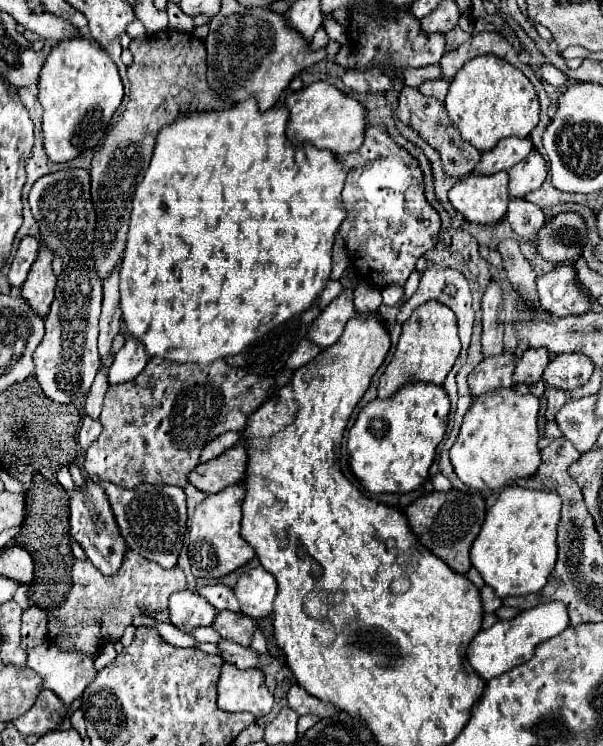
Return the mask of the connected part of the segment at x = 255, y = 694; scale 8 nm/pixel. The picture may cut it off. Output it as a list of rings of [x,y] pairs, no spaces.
[[[223,662],[217,684],[217,706],[225,712],[251,712],[263,718],[273,706],[273,694],[265,686],[261,670],[239,670]]]

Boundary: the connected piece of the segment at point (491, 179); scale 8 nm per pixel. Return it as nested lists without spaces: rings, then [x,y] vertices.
[[[469,172],[449,190],[449,200],[465,220],[475,224],[497,224],[507,214],[507,184],[507,172],[495,172],[489,176]]]

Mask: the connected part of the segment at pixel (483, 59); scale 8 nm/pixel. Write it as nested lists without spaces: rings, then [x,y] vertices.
[[[477,56],[469,60],[453,76],[445,106],[463,140],[481,152],[491,150],[501,138],[507,136],[527,138],[539,122],[539,100],[533,84],[523,76],[521,70],[499,56]]]

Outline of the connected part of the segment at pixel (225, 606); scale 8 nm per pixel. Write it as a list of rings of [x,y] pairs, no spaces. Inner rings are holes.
[[[223,584],[215,586],[203,586],[197,590],[203,598],[207,598],[209,604],[213,604],[217,610],[231,610],[235,614],[241,614],[241,606],[235,598],[235,592]]]

